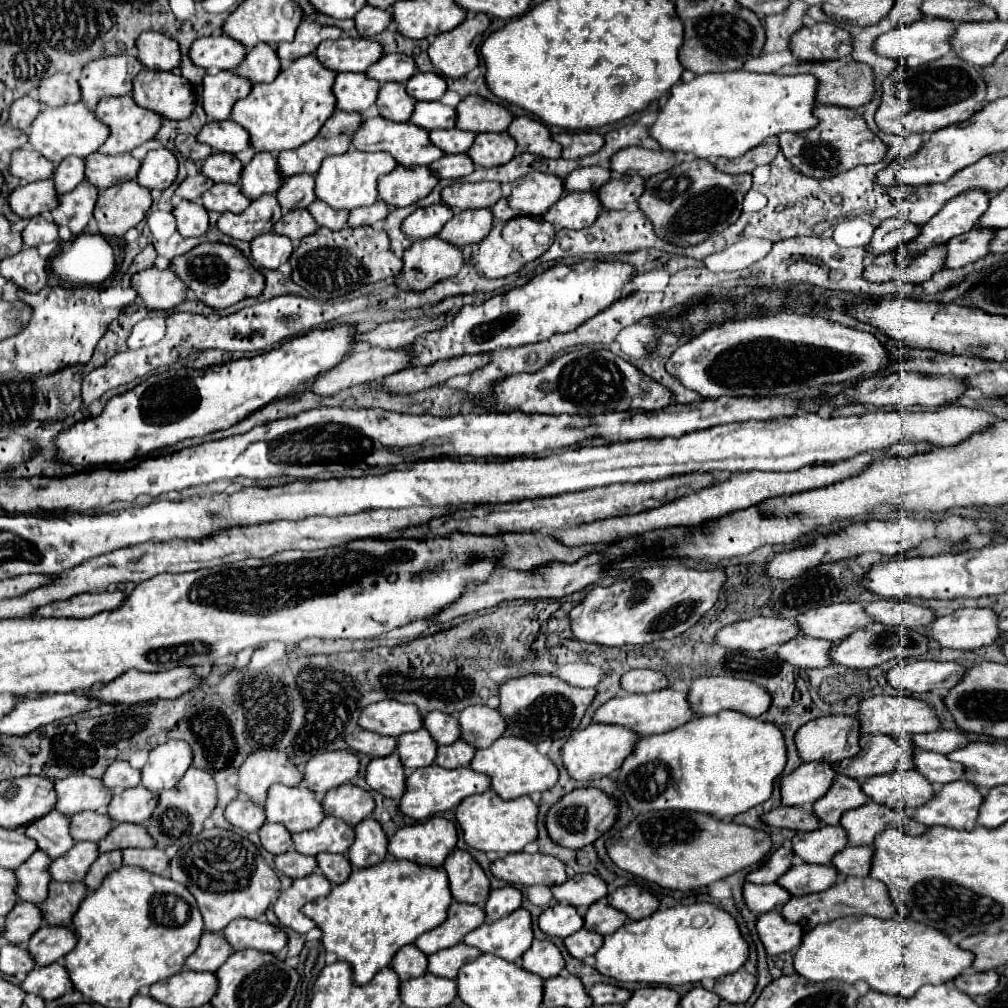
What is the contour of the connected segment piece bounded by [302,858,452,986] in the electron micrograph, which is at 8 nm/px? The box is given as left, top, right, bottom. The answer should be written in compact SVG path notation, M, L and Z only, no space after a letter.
M390 860L364 868L364 870L352 870L350 878L338 886L332 888L332 892L324 898L316 898L312 902L306 902L302 906L302 914L314 920L314 924L322 930L322 946L324 952L334 952L338 960L344 960L352 966L352 982L356 986L368 984L376 972L386 968L396 954L406 944L412 944L420 934L440 926L440 920L446 918L446 910L452 902L452 894L448 888L448 876L442 868L428 868L418 866L406 860Z

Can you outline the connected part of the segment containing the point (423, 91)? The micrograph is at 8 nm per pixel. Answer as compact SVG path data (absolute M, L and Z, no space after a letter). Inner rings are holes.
M418 72L406 84L406 92L414 100L440 100L446 88L446 80L436 72Z

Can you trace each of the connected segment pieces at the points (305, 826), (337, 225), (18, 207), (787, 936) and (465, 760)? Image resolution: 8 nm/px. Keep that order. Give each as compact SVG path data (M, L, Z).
M270 786L268 798L264 802L266 822L284 824L290 834L316 828L324 814L320 812L320 802L306 786Z
M314 200L306 210L312 214L312 218L316 220L318 226L326 226L330 230L344 228L346 220L348 220L346 210L332 210L330 206L324 206L324 202L320 202L320 200Z
M40 180L30 184L16 186L10 196L8 204L10 210L20 218L34 218L42 212L50 212L56 206L56 190L52 190L52 180Z
M778 912L760 914L756 918L756 932L768 956L796 952L796 946L800 946L802 928L792 926L792 922L784 922Z
M456 740L454 744L448 744L448 746L440 746L438 752L436 752L436 766L442 766L442 768L460 768L460 766L468 766L470 760L472 760L472 754L476 752L476 748L468 746L466 742L460 742Z

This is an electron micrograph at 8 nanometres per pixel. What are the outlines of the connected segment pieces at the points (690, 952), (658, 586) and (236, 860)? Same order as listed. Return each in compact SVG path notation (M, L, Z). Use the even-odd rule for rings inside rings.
M680 904L666 910L656 910L652 916L642 920L626 920L624 926L614 934L604 936L604 944L594 958L594 968L616 982L682 986L688 982L702 982L706 978L718 978L736 972L748 958L748 944L742 940L738 924L728 912L716 908L714 904Z
M684 562L640 568L630 578L616 580L612 586L592 588L584 600L570 610L570 630L578 640L600 646L646 644L662 638L676 638L692 628L716 604L724 582L724 568L696 572Z
M220 828L202 830L194 838L194 842L180 848L176 852L176 856L170 860L170 878L184 884L192 892L192 896L196 898L198 908L204 916L204 928L210 932L224 930L224 926L228 926L228 922L232 922L236 918L262 916L266 912L268 904L272 902L272 898L278 896L278 890L280 890L280 880L278 880L276 872L264 862L260 850L250 840L238 836L230 830L220 830Z

